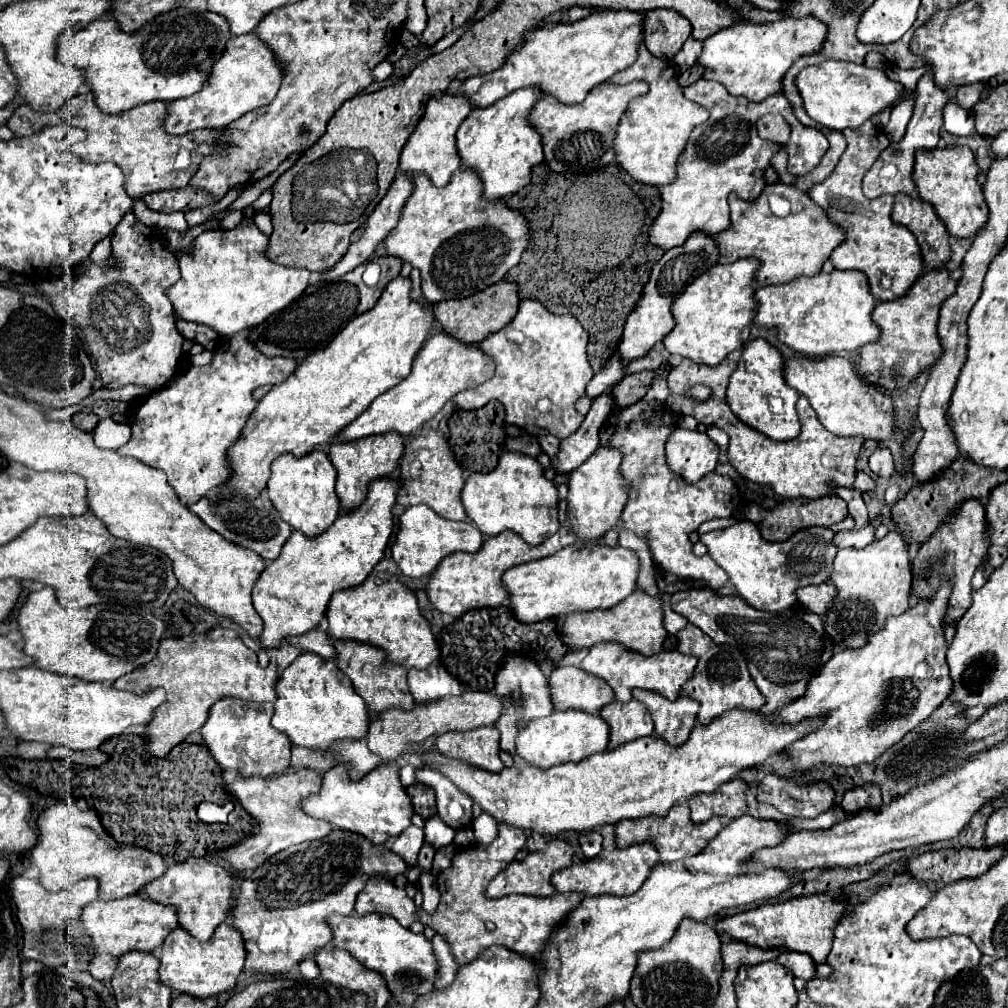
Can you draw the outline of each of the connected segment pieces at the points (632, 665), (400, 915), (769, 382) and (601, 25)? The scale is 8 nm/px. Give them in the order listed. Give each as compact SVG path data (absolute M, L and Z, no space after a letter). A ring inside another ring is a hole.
M601 642L591 646L589 654L583 658L581 668L593 676L599 676L607 680L607 684L615 690L615 698L621 702L631 700L631 690L633 688L645 688L659 692L667 700L675 700L681 692L681 686L693 676L693 668L697 666L697 660L693 656L685 656L681 652L667 652L663 650L657 656L645 656L635 650L625 648L621 642Z
M499 824L499 836L491 844L475 844L473 848L467 848L463 852L457 852L451 860L451 866L443 870L437 878L437 886L441 892L441 902L437 906L435 914L425 914L423 910L405 912L405 892L393 894L393 906L389 908L389 880L387 878L371 878L369 884L363 888L363 892L357 896L355 910L357 914L367 912L379 912L379 914L391 914L395 916L403 926L411 926L415 920L419 920L425 926L431 926L435 932L441 932L449 944L451 950L459 962L459 966L469 964L475 960L485 948L491 944L501 944L513 952L519 952L523 956L535 958L539 952L543 952L553 936L553 932L567 920L567 916L581 904L585 894L579 892L565 892L565 894L553 894L549 897L533 895L509 895L501 900L489 900L483 896L485 888L489 886L491 878L497 876L505 866L515 860L517 852L525 846L525 832L507 824ZM401 904L401 906L397 906Z
M755 338L743 348L743 356L727 388L727 404L737 418L773 440L793 440L799 434L799 416L795 410L799 394L785 384L783 374L785 358L781 350L763 338Z
M591 12L589 18L573 24L555 24L553 28L539 28L525 36L525 46L513 52L501 68L491 74L473 76L459 86L447 88L449 94L467 94L473 106L491 106L513 90L525 86L541 86L543 92L555 96L565 104L577 104L597 86L607 82L613 74L629 68L637 60L637 48L643 42L643 14L641 12Z

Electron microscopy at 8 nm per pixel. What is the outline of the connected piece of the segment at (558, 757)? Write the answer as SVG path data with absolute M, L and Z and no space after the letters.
M555 710L547 718L531 720L517 736L517 752L523 760L539 768L549 768L563 762L579 762L585 756L603 752L609 744L609 724L599 714L581 710Z

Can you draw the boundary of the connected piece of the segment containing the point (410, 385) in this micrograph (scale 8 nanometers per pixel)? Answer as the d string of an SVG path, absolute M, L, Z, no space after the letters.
M441 330L423 344L421 352L417 354L417 360L413 362L411 374L391 390L377 396L359 418L355 418L349 426L341 430L339 440L349 442L359 440L363 436L385 434L389 430L395 430L403 436L411 436L427 420L431 420L449 398L453 398L465 388L471 388L473 384L483 384L485 380L489 380L489 376L493 376L493 372L495 362L489 354L481 350L479 344L461 342L449 336L445 330Z

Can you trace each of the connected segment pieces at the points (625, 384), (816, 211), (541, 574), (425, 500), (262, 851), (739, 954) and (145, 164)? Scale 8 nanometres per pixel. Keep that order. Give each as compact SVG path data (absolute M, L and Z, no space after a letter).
M643 370L637 374L627 374L621 382L617 382L611 388L615 404L619 408L627 408L627 406L633 406L639 400L643 400L643 396L649 390L649 386L653 384L655 376L657 376L655 370Z
M769 184L761 196L751 202L739 200L737 196L729 198L731 228L713 234L721 248L719 264L729 264L747 256L761 260L757 272L757 282L761 286L789 284L789 280L797 280L799 276L817 276L823 262L845 240L845 228L839 228L807 192L791 188L789 184Z
M571 544L553 556L509 568L503 574L503 584L511 594L511 610L517 620L527 624L545 618L559 618L569 612L611 608L637 590L639 570L639 556L619 544L601 544L591 548L585 544Z
M421 430L415 434L405 446L405 454L401 458L401 478L405 480L401 492L397 494L397 502L403 506L425 504L433 508L437 514L449 520L467 520L467 512L461 502L463 488L463 468L457 464L447 438L439 430Z
M297 770L297 772L285 772L277 778L239 778L233 784L227 784L227 790L239 798L243 808L259 820L259 826L253 830L253 836L245 840L243 844L237 844L237 848L229 848L223 852L223 858L233 864L237 870L253 870L259 864L263 864L273 854L307 840L315 840L321 836L327 836L333 828L327 820L311 818L303 812L301 802L305 796L321 790L323 776L317 770Z
M725 942L721 946L721 956L723 956L723 964L725 964L725 972L721 976L721 984L733 984L735 974L739 970L741 964L759 964L765 960L773 960L777 956L781 956L785 950L781 948L757 948L757 946L749 946L745 942Z
M85 90L77 94L73 100L69 100L59 114L47 112L41 116L41 112L35 112L29 104L21 104L15 114L9 118L7 126L13 130L15 136L27 136L43 130L43 126L55 126L55 124L71 124L87 130L87 140L71 146L71 152L85 160L85 162L115 162L123 168L129 196L139 198L151 192L171 190L171 188L185 188L193 174L197 172L201 160L215 150L215 130L197 130L183 136L173 136L163 130L167 104L153 102L153 104L141 104L137 108L131 108L129 112L121 114L105 114L95 104L95 96L91 90Z

